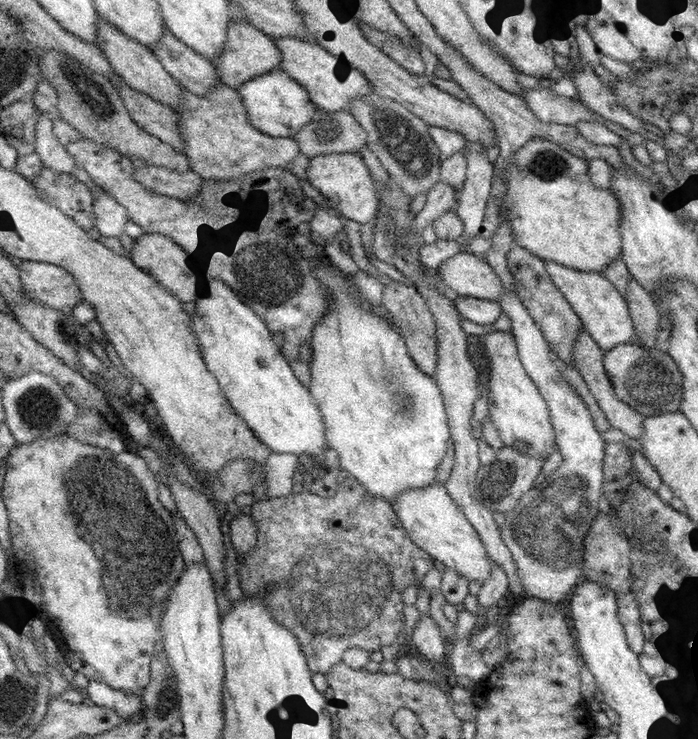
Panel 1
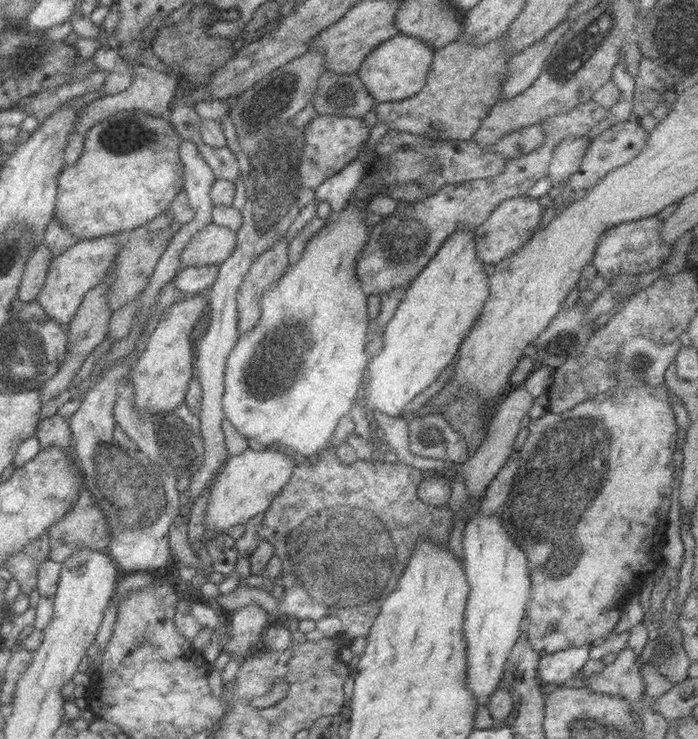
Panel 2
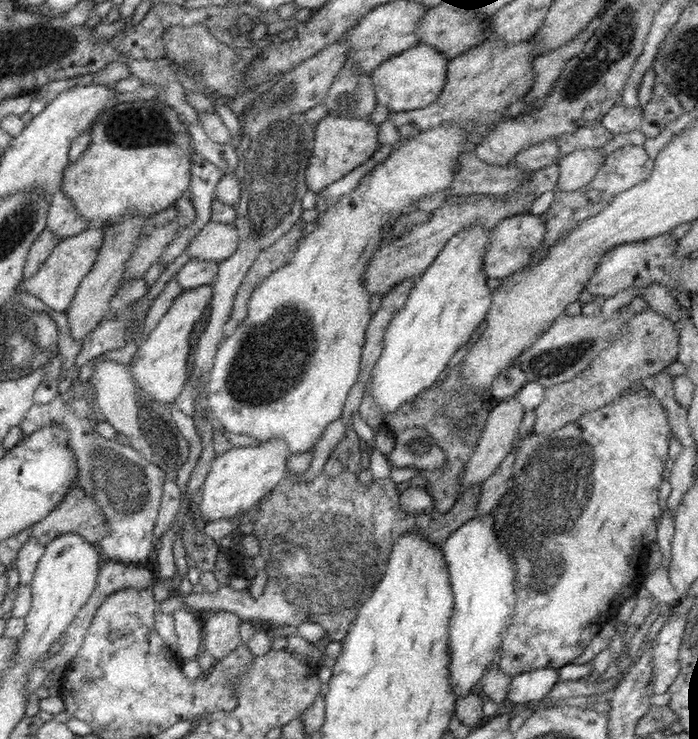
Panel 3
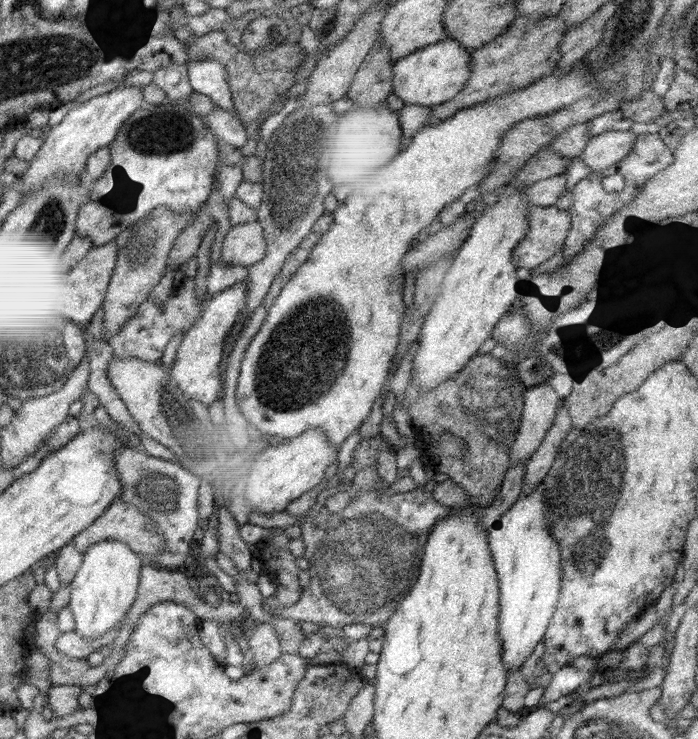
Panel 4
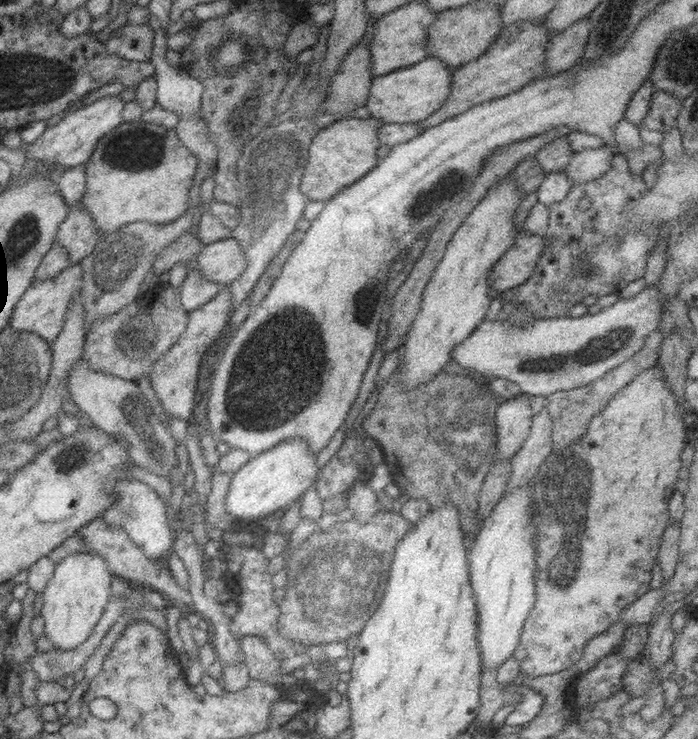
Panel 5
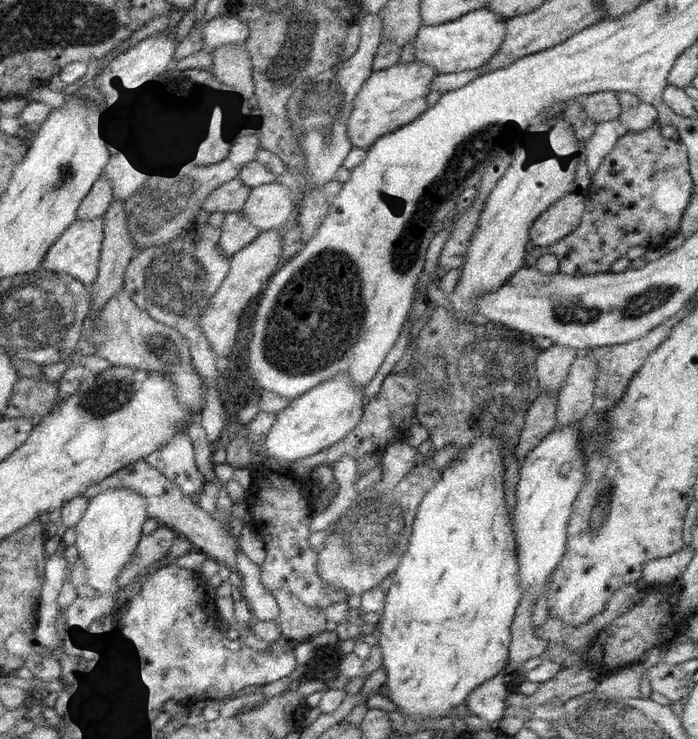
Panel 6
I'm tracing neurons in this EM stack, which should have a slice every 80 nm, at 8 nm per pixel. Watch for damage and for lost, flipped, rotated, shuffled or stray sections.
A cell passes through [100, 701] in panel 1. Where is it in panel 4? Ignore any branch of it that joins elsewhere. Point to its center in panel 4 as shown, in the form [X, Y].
[566, 681]

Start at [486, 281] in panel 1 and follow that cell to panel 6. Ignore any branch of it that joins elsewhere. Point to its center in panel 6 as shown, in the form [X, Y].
[268, 207]

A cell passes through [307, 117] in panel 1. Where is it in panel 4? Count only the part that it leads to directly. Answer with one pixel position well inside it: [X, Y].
[433, 75]

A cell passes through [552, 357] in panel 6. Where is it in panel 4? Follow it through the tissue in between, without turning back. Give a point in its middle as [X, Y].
[541, 404]

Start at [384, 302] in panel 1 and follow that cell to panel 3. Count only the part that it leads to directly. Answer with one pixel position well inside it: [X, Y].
[270, 260]

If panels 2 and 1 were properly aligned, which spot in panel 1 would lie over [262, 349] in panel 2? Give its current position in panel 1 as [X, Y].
[411, 381]

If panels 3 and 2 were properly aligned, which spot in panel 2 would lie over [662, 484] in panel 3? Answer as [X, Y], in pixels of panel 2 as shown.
[677, 458]

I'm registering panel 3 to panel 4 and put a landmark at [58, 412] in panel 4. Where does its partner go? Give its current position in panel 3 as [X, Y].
[27, 398]

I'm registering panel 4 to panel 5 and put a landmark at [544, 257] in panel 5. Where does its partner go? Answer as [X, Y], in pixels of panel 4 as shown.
[573, 236]

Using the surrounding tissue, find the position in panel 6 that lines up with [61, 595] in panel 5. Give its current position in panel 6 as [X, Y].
[92, 538]

